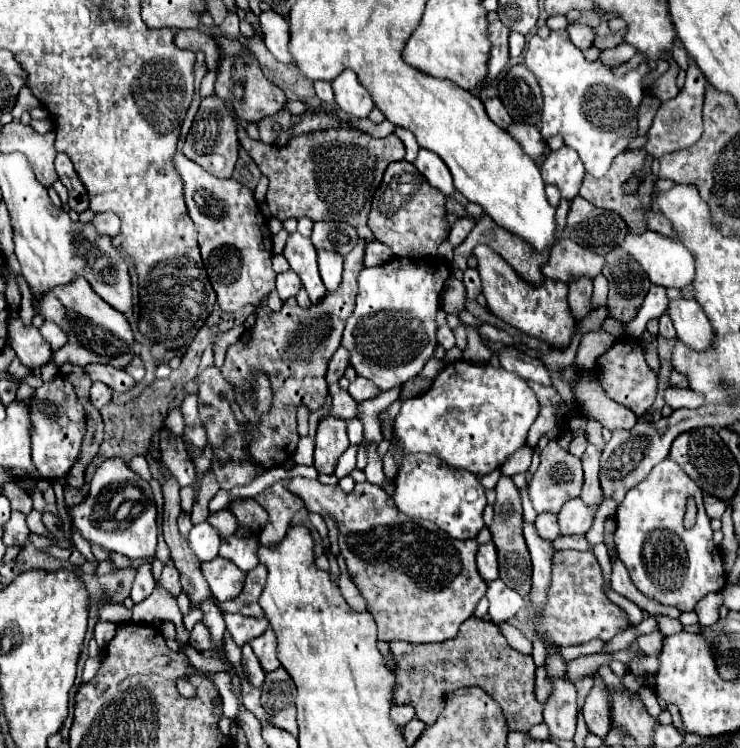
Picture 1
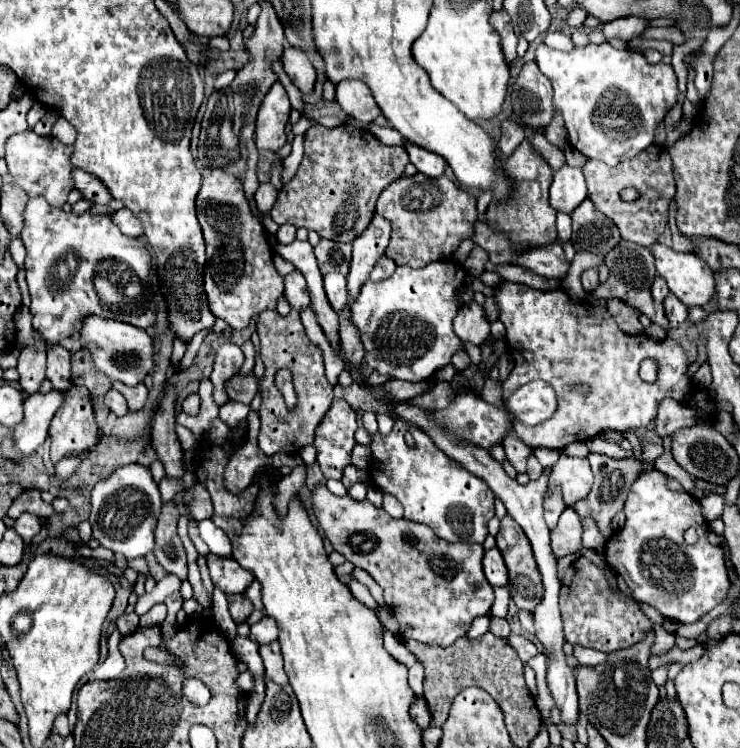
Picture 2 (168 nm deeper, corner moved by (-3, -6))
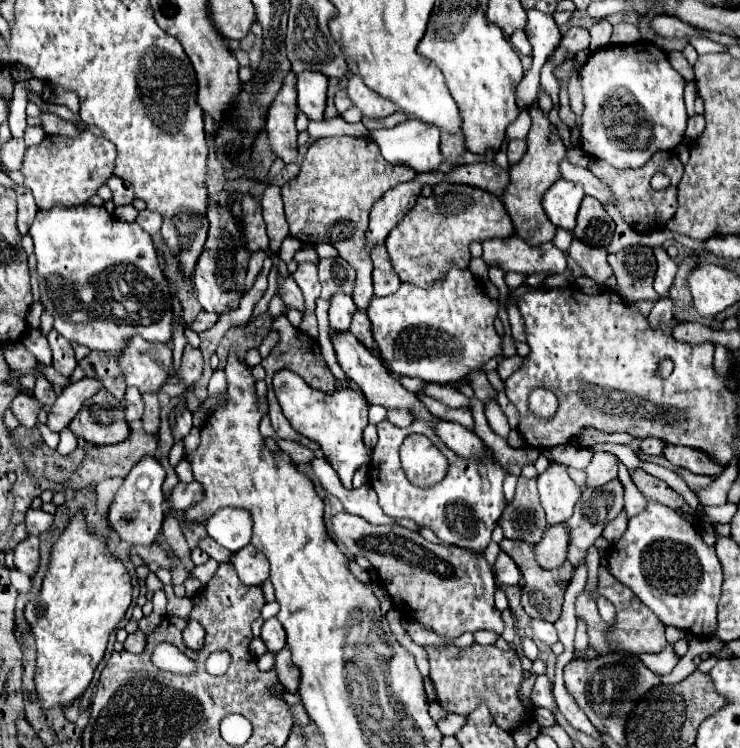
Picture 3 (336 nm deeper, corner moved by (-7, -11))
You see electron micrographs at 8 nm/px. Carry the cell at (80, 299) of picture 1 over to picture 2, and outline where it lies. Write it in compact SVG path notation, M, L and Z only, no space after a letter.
M87 315L79 337L85 343L85 349L91 353L91 359L97 371L105 373L109 379L117 379L129 387L141 383L147 373L153 371L153 341L147 331L133 327L129 323L105 319L99 315Z

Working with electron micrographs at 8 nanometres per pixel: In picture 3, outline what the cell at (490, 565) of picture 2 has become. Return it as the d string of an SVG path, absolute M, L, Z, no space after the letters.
M505 552L499 554L495 566L493 566L493 572L495 572L495 578L497 582L501 582L503 586L511 586L511 584L517 584L521 580L521 570L519 566L513 562L511 556L507 556Z

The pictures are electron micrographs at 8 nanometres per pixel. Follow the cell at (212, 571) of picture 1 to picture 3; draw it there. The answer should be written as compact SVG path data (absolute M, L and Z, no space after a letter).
M247 544L239 552L233 554L231 564L235 566L239 580L245 584L263 584L269 578L269 562L263 552L259 552L253 544Z

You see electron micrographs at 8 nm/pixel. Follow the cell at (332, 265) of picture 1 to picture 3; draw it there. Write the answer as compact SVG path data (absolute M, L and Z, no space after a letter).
M339 292L331 298L331 308L329 308L329 328L333 332L347 332L351 324L351 316L357 310L353 304L353 298Z

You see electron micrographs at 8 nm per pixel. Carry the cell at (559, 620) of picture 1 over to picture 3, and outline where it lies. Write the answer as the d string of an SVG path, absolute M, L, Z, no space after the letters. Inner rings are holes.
M599 568L599 586L595 596L589 596L587 592L581 592L577 596L577 616L581 616L587 622L587 630L589 630L589 646L593 646L601 656L615 652L615 650L627 650L635 656L643 654L643 652L663 652L667 648L667 640L665 640L665 624L641 602L637 600L637 596L631 592L631 588L623 586L617 578L613 578L609 574L607 568ZM597 596L605 596L607 600L611 600L617 608L617 624L615 628L611 628L609 634L605 634L605 622L601 620L599 612L597 612Z

